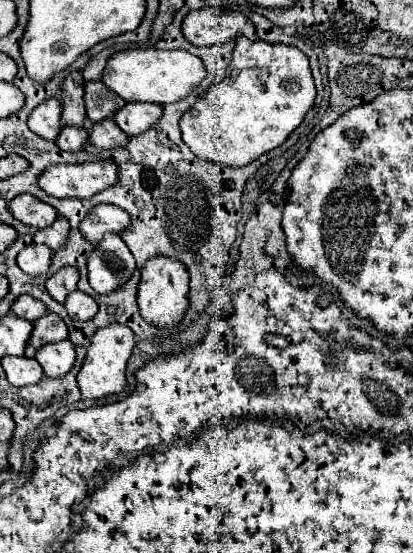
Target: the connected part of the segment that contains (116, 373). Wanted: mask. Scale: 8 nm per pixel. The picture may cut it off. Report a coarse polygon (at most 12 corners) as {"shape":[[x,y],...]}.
{"shape":[[99,329],[77,375],[85,399],[127,389],[135,335]]}

